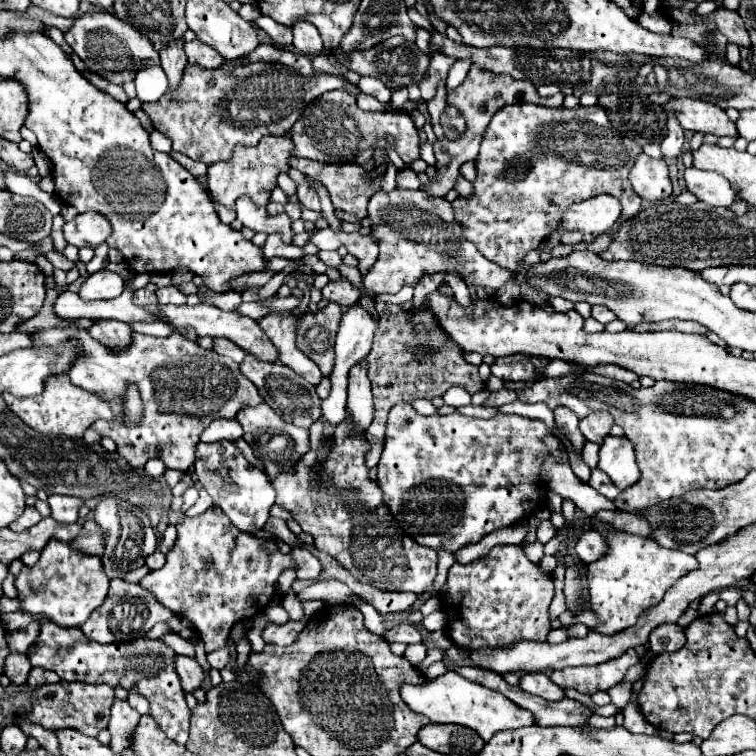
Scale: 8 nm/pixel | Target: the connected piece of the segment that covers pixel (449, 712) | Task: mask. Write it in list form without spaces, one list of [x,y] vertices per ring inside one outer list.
[[[447,671],[445,675],[437,677],[435,681],[427,681],[423,685],[403,685],[401,697],[415,713],[425,715],[431,723],[455,723],[455,725],[469,727],[469,729],[477,731],[485,743],[497,731],[535,725],[535,717],[531,713],[527,713],[525,709],[519,709],[519,705],[511,703],[501,693],[495,693],[479,683],[467,681],[465,677],[461,677],[455,671]]]

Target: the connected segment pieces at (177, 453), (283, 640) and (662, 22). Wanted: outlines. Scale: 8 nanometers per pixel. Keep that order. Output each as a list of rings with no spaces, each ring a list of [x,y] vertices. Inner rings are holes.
[[[41,329],[33,335],[33,347],[57,345],[59,341],[67,341],[67,337],[79,337],[83,353],[89,355],[87,359],[79,357],[67,371],[71,383],[109,401],[115,413],[113,421],[97,421],[93,429],[103,437],[111,437],[117,443],[119,455],[123,455],[131,467],[143,467],[149,459],[157,457],[169,469],[187,471],[195,463],[199,435],[211,421],[219,417],[235,419],[241,409],[263,403],[257,387],[243,377],[235,361],[219,357],[213,349],[201,349],[195,341],[189,341],[177,331],[163,339],[133,333],[133,343],[125,353],[111,353],[111,349],[103,349],[103,345],[93,341],[83,329]],[[129,383],[139,389],[143,401],[143,419],[131,429],[123,423],[121,405]]]
[[[305,619],[297,621],[297,623],[289,621],[287,625],[267,625],[263,629],[263,641],[287,647],[297,639],[297,635],[303,631],[303,627],[305,627]]]
[[[655,11],[655,13],[641,13],[639,15],[639,19],[637,19],[645,29],[649,29],[649,31],[653,31],[653,33],[663,33],[663,35],[667,35],[667,33],[671,33],[671,25],[669,25],[669,21],[667,21],[667,17],[661,13],[661,11]]]

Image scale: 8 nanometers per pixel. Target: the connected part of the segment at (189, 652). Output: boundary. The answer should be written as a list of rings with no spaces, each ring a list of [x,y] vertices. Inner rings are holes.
[[[171,633],[171,635],[163,635],[161,639],[163,639],[163,641],[167,641],[167,643],[175,649],[175,653],[177,653],[177,655],[195,657],[195,647],[193,647],[193,643],[191,643],[189,639],[183,639],[183,637],[175,635],[175,633]]]

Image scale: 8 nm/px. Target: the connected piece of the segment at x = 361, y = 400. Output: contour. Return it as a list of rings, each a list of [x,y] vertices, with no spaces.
[[[365,359],[361,361],[361,365],[355,365],[355,369],[351,369],[347,411],[349,411],[351,423],[353,423],[349,435],[365,433],[365,429],[373,421],[373,395],[371,395],[371,381],[367,377]]]

